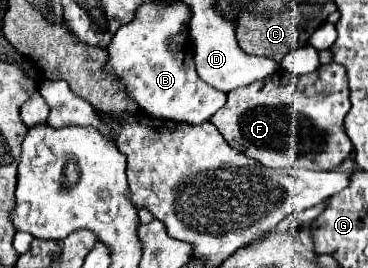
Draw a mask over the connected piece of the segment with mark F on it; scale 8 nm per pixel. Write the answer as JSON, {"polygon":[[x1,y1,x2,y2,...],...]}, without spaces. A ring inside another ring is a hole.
{"polygon":[[328,63,320,65,314,73,302,77,280,69,274,75,268,75,266,79,230,91,226,105,210,117,210,123,222,133,230,147,260,161,264,167,304,167,312,171,330,171,338,167,352,151,352,143,344,131,344,115,348,109,350,101,346,87,346,69,338,63]]}

